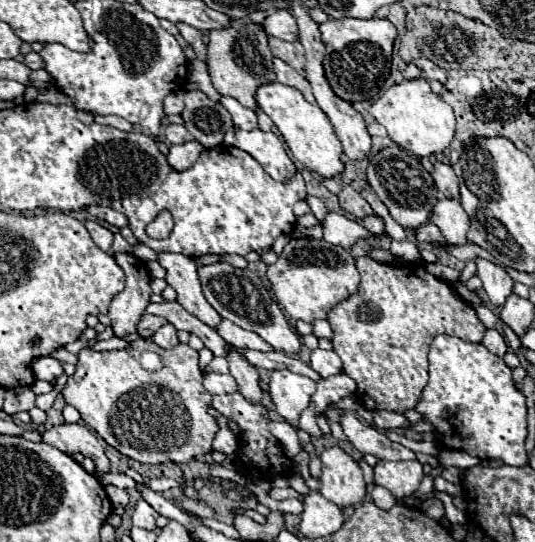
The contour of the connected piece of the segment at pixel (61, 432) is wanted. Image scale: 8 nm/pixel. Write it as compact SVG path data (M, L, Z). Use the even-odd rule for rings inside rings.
M61 423L43 433L43 441L57 447L59 451L65 451L67 455L83 453L85 457L91 457L97 465L97 471L107 473L109 471L109 459L103 453L103 445L95 437L95 433L79 423Z

